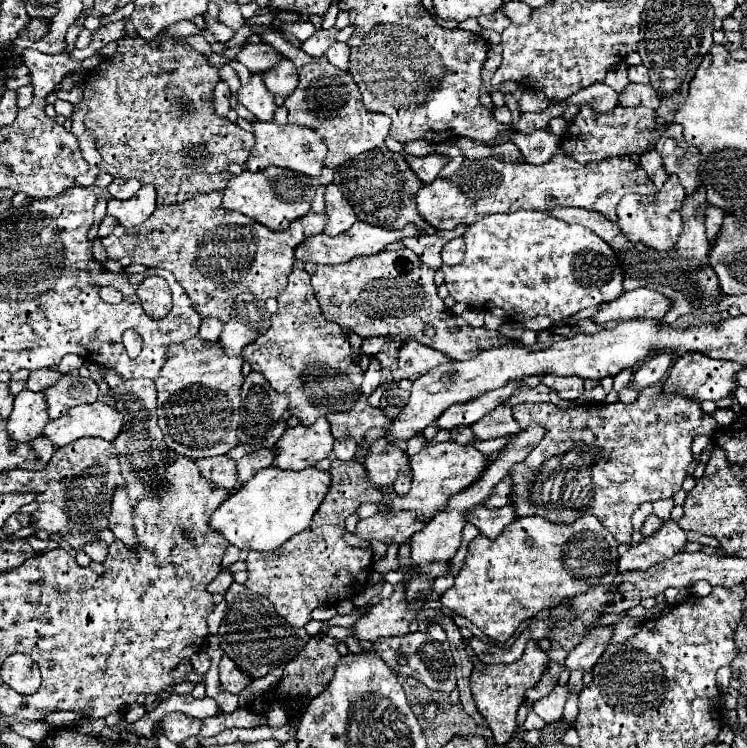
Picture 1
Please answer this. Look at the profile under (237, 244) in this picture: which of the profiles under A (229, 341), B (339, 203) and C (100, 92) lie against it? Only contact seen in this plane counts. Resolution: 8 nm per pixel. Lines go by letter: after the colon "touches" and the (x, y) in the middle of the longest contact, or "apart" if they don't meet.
A: touches (236, 296)
B: touches (326, 221)
C: touches (190, 198)

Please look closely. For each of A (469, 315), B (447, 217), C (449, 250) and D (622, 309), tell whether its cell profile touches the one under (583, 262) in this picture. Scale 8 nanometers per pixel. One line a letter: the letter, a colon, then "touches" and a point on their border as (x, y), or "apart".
A: touches (477, 308)
B: touches (507, 213)
C: touches (463, 255)
D: touches (613, 298)

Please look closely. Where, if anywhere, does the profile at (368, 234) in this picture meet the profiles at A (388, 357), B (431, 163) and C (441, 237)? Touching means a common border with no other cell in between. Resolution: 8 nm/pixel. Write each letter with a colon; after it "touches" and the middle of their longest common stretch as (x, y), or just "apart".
A: touches (350, 259)
B: apart
C: touches (409, 236)

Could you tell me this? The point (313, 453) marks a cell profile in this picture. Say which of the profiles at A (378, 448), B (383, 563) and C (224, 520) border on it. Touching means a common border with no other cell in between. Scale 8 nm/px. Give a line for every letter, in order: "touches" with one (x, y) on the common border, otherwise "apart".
A: apart
B: apart
C: touches (291, 470)

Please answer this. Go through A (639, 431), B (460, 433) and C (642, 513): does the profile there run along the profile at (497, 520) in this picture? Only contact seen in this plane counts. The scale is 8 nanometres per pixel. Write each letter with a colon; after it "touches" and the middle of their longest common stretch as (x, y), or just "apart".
A: touches (514, 509)
B: apart
C: apart

